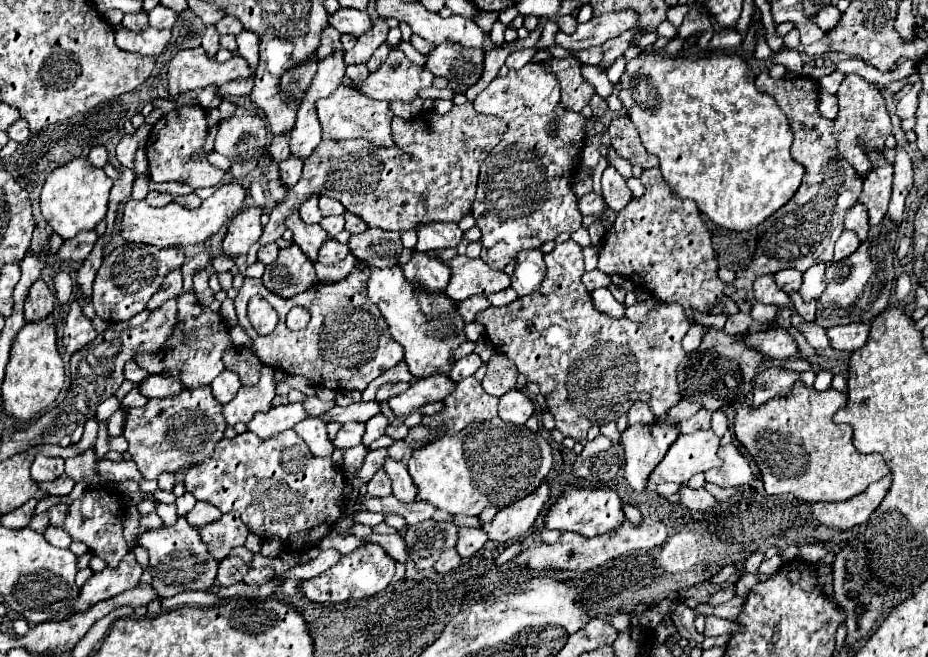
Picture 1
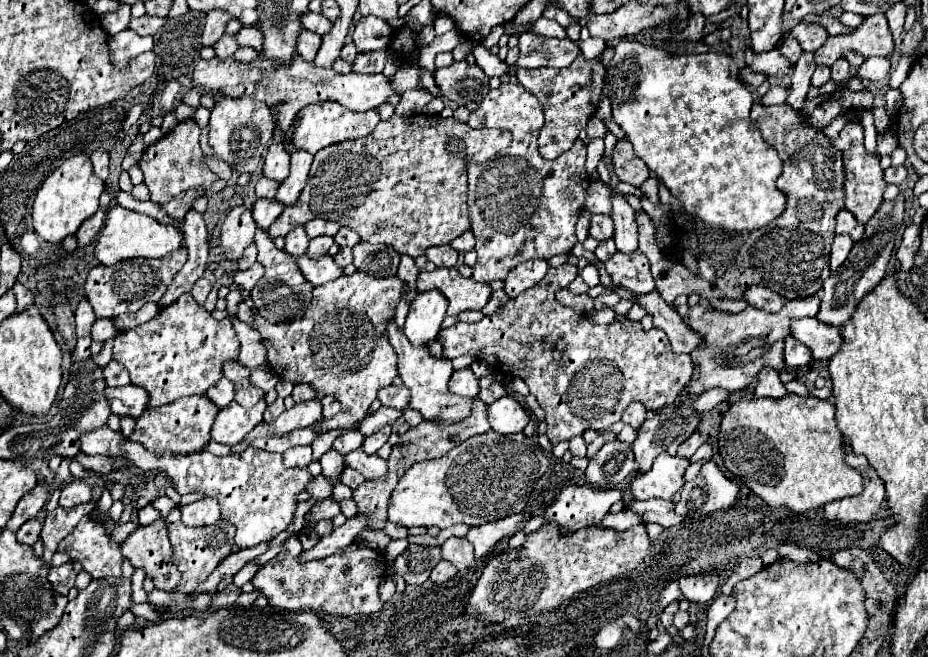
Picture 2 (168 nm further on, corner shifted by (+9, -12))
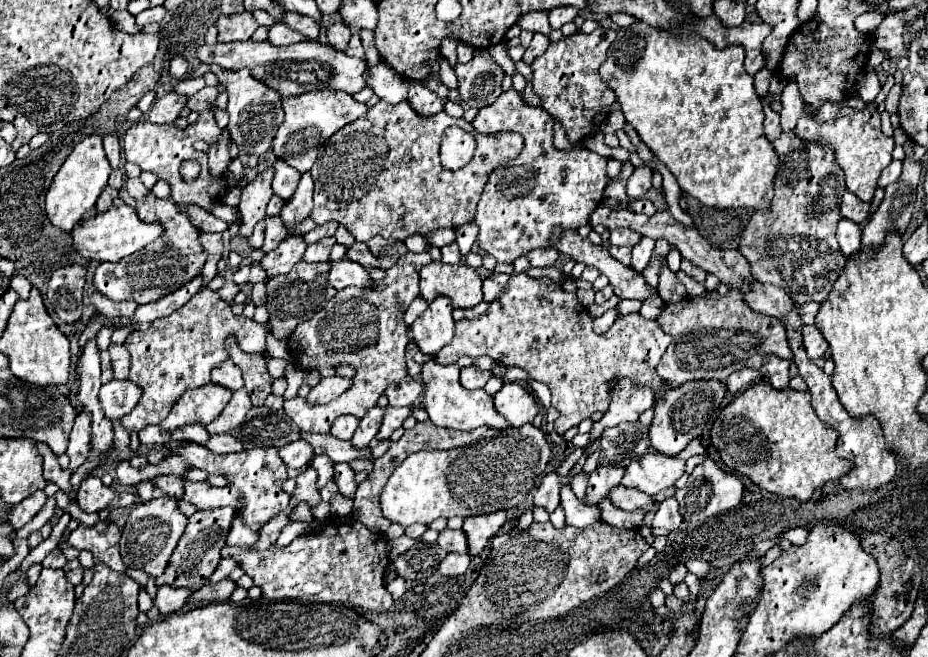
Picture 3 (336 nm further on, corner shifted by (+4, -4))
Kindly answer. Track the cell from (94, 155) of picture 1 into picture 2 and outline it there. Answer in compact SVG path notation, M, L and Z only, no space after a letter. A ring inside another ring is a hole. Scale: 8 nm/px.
M95 151L91 155L93 167L95 167L95 175L99 175L101 179L107 179L109 173L109 153L107 151Z

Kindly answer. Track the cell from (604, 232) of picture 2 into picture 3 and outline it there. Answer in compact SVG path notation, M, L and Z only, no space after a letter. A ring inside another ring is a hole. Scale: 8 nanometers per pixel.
M612 229L610 231L610 245L634 245L634 241L638 241L638 233L634 233L632 229Z

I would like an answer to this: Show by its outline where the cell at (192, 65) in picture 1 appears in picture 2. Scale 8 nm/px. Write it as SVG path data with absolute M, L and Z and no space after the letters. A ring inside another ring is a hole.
M259 55L257 59L249 63L241 63L235 57L227 59L217 59L213 57L211 61L199 61L193 81L203 89L211 91L213 95L225 93L229 97L257 97L257 101L263 101L269 105L269 109L277 109L277 123L283 129L289 129L289 123L293 121L295 113L315 101L337 101L347 109L353 111L367 111L375 109L381 103L387 101L389 95L401 95L409 89L417 87L419 81L419 67L417 65L401 65L399 71L393 75L393 83L385 75L359 75L359 73L349 73L341 75L335 73L333 69L317 69L311 61L305 61L301 55L293 57L289 65L277 65L277 61L263 61Z

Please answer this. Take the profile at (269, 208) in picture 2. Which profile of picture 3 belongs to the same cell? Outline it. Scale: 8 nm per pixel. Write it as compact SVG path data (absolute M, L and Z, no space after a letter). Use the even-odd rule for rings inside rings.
M276 215L276 217L266 217L266 219L264 219L264 225L266 225L266 231L264 231L262 251L268 253L270 249L274 249L274 247L286 237L288 229L286 229L286 225L284 225L284 221L282 221L280 215Z

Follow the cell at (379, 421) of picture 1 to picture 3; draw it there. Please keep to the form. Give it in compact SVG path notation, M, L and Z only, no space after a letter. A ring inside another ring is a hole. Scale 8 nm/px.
M386 407L386 415L384 415L384 421L382 421L382 427L376 435L376 439L390 439L392 431L402 427L402 421L412 413L412 407Z

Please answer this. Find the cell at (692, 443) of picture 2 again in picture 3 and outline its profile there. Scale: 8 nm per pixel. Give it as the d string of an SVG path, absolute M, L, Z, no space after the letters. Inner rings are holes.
M692 439L678 457L680 457L680 459L688 459L688 457L692 457L692 455L702 455L704 451L706 451L706 449L702 447L702 443L700 443L698 439Z

